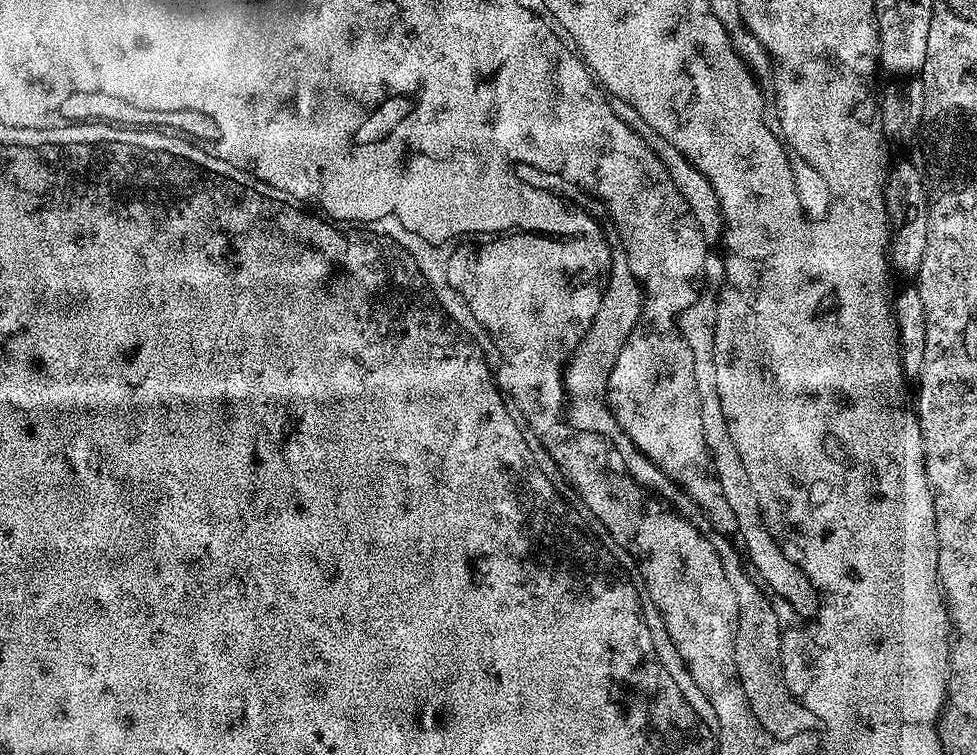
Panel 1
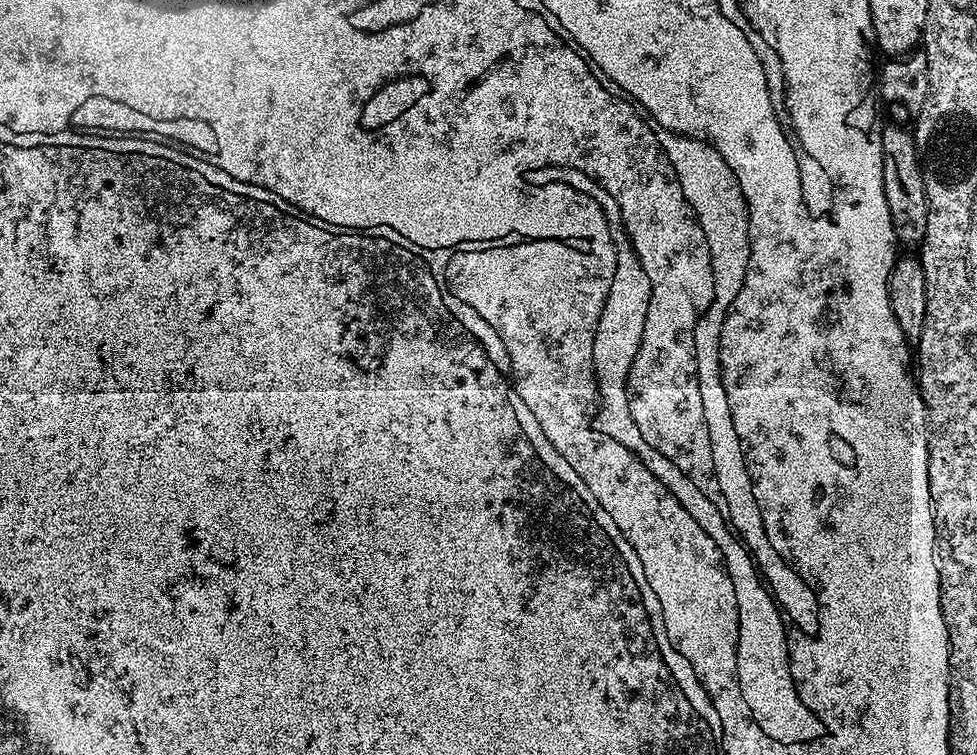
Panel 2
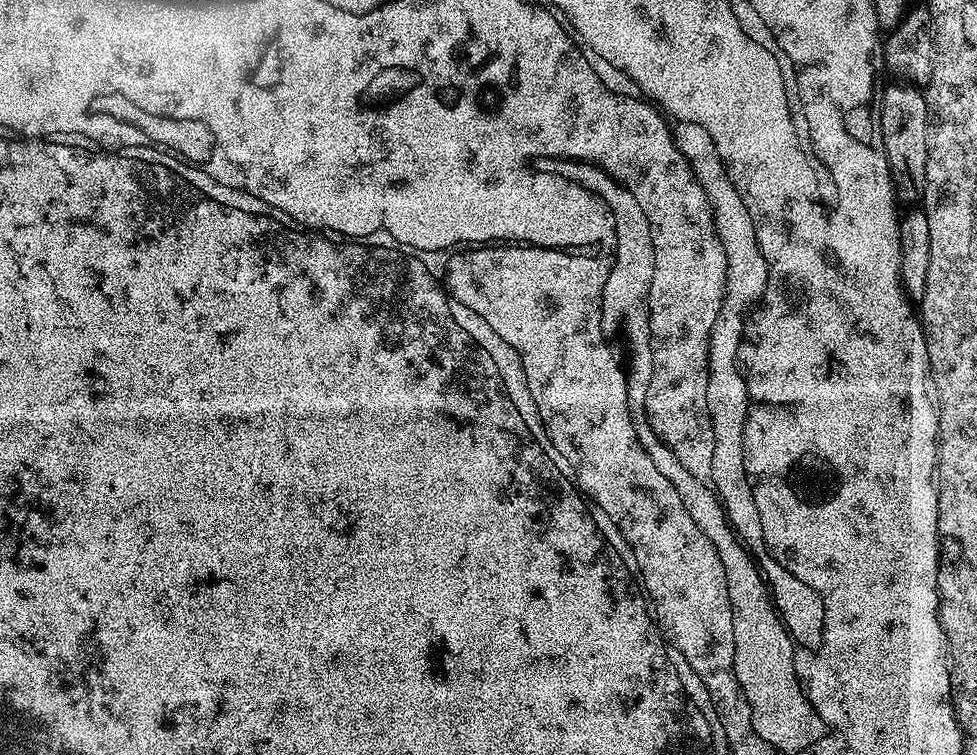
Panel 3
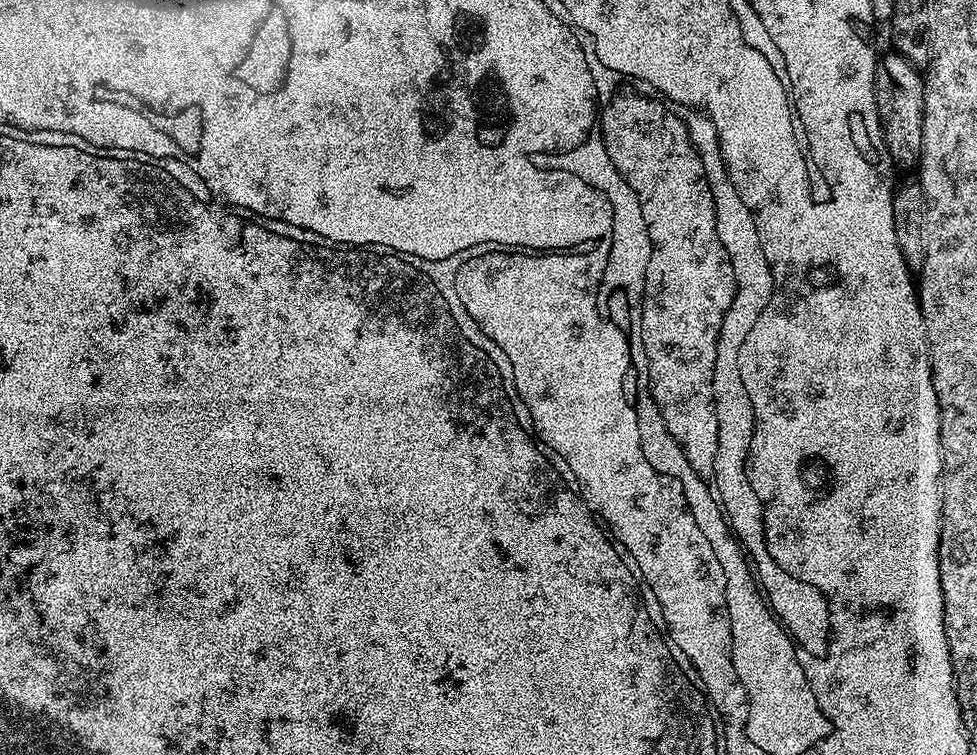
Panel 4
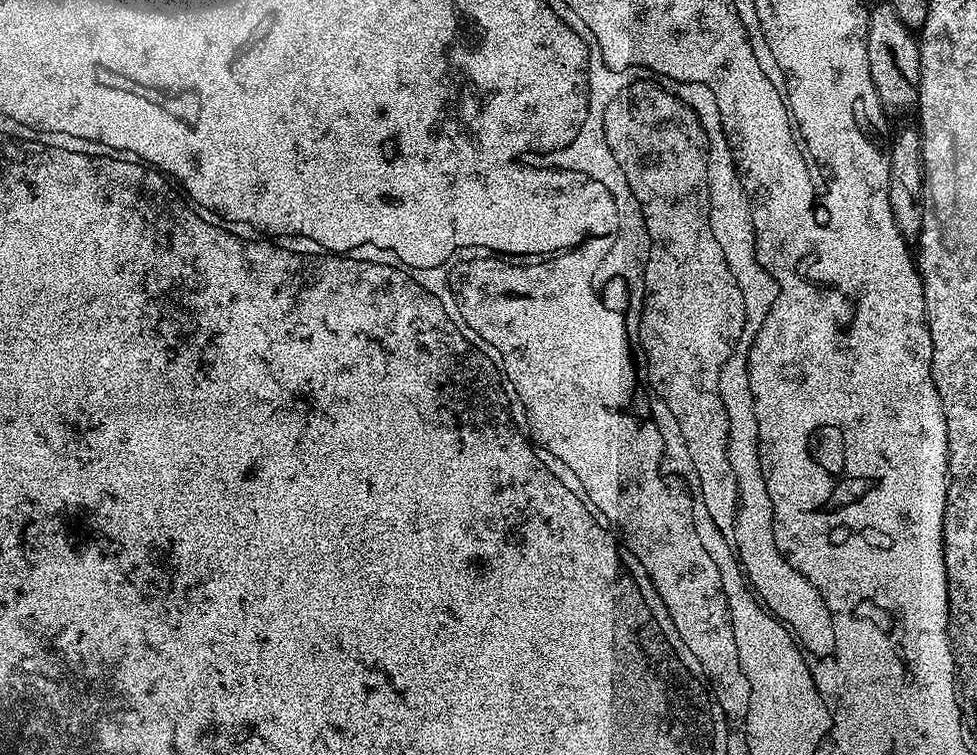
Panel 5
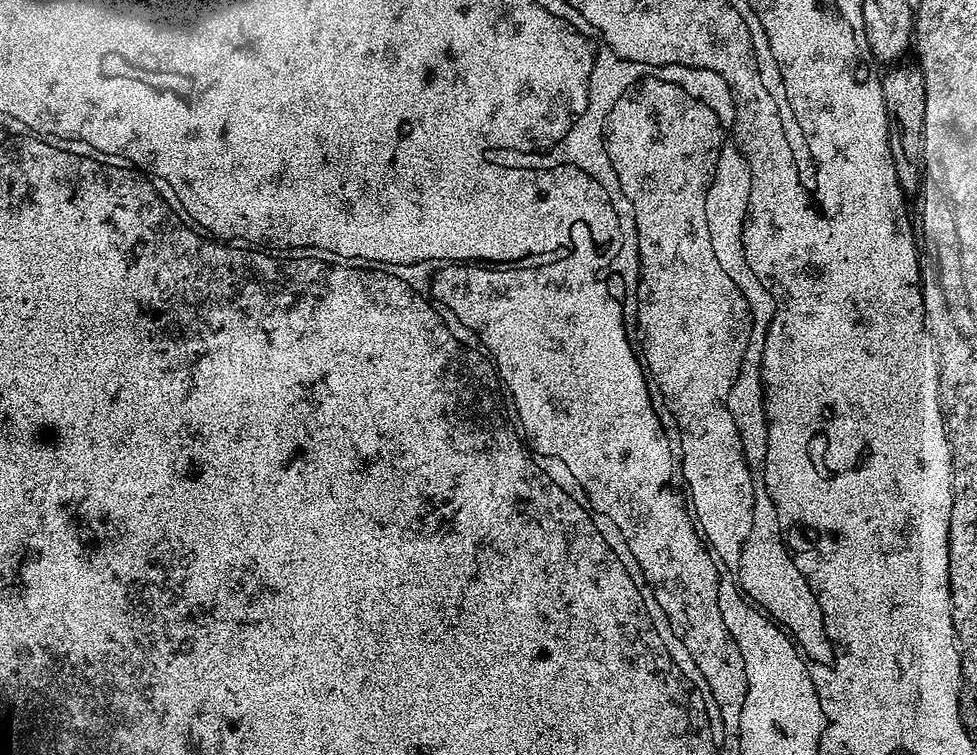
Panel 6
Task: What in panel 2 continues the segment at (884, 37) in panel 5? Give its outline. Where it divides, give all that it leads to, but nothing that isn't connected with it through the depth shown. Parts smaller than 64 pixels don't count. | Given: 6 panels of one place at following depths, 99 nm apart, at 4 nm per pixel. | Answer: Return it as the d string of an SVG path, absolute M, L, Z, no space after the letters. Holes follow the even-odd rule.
M892 122L882 131L882 154L884 155L884 189L886 190L886 206L890 206L890 222L894 226L894 234L901 245L919 246L924 242L926 234L926 214L928 199L924 185L924 169L920 162L920 154L916 150L916 137L907 127Z

